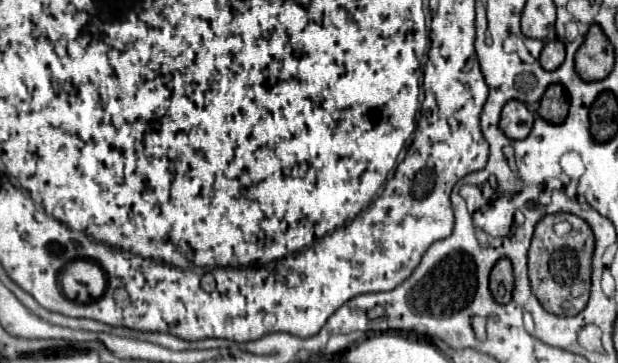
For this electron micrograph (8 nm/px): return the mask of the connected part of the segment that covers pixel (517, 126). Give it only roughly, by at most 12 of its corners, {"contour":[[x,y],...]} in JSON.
{"contour":[[525,102],[503,106],[499,128],[511,140],[523,140],[533,126]]}

